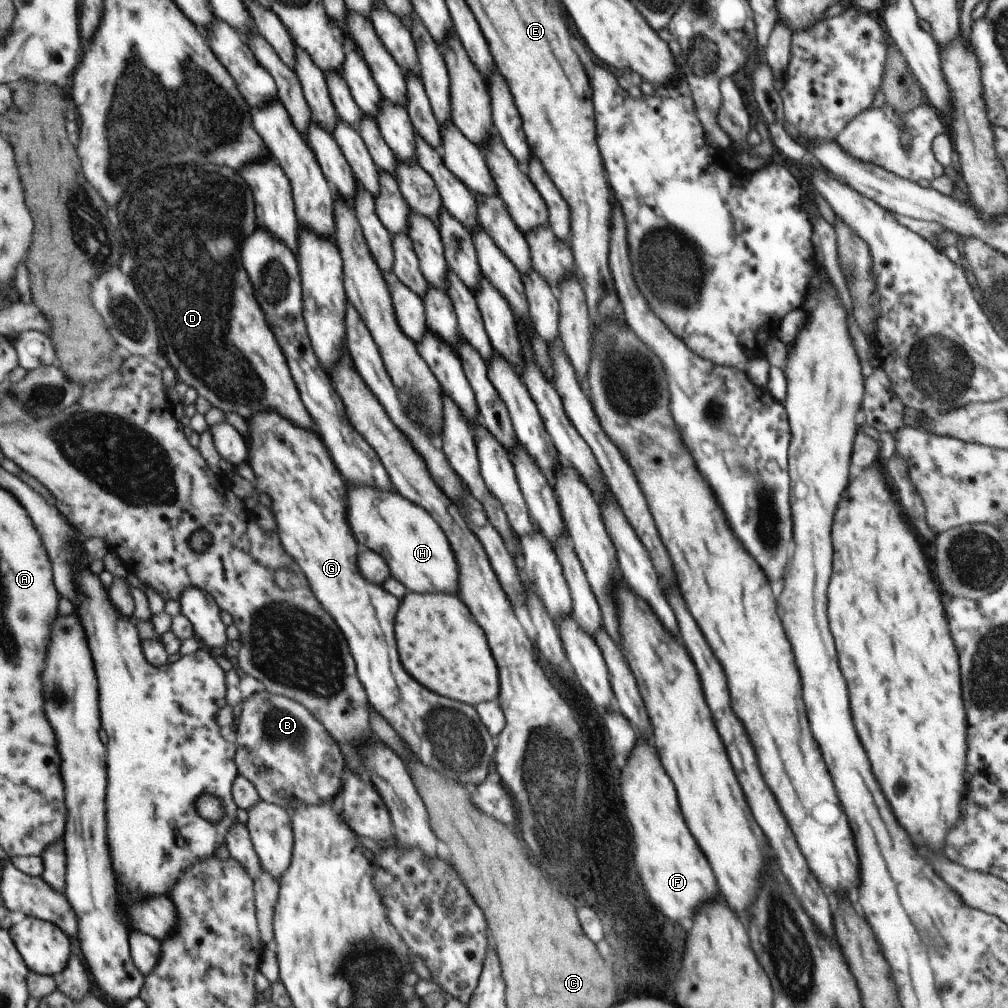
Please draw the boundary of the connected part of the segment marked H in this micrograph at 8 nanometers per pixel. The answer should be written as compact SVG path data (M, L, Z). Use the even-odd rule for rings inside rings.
M347 486L349 508L353 510L351 528L368 549L377 551L386 560L390 576L405 586L407 592L455 594L459 574L453 547L435 520L413 502L401 498L397 492L383 492L371 486Z

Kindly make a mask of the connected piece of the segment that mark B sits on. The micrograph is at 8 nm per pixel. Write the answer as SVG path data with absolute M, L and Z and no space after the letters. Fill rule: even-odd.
M265 690L244 702L237 724L239 775L248 778L264 801L285 808L316 807L341 790L345 756L318 717L299 701Z

